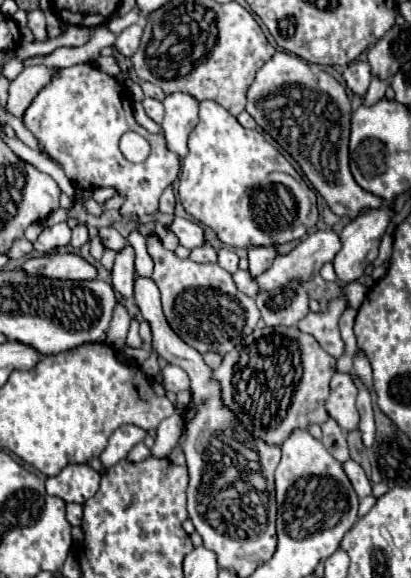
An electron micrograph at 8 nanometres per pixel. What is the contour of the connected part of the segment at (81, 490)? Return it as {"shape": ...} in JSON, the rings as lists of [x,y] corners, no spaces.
{"shape":[[[67,465],[59,475],[47,479],[47,493],[65,503],[85,503],[99,489],[101,475],[89,465]]]}

